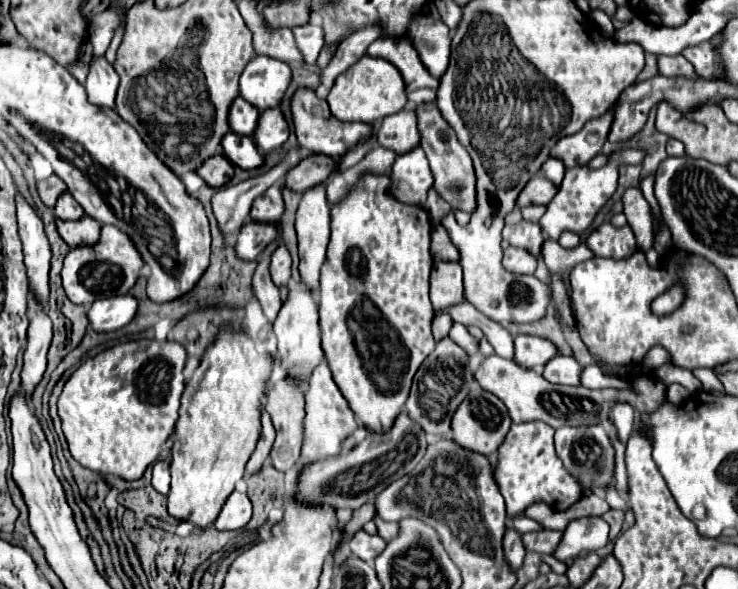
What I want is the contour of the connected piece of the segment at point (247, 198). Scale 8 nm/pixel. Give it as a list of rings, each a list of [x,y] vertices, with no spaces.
[[[290,150],[286,158],[282,158],[282,162],[268,174],[250,178],[236,186],[226,184],[218,188],[216,196],[212,198],[212,208],[220,224],[220,230],[226,234],[226,238],[230,238],[230,234],[238,234],[240,226],[248,220],[248,212],[254,198],[262,194],[266,188],[270,188],[274,182],[278,182],[278,178],[282,180],[284,174],[298,162],[300,162],[300,150]]]

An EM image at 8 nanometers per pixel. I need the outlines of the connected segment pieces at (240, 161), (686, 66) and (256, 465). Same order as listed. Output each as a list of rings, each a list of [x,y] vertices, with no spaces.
[[[226,134],[226,140],[222,140],[222,148],[226,158],[242,170],[254,170],[264,164],[264,154],[258,150],[254,138],[242,138],[240,134]]]
[[[658,56],[658,68],[660,74],[668,78],[690,78],[690,80],[696,78],[694,68],[682,56]]]
[[[266,398],[262,402],[262,432],[260,432],[260,438],[256,442],[256,450],[246,466],[246,474],[254,474],[260,470],[260,466],[264,464],[264,460],[268,458],[270,454],[270,446],[274,442],[274,426],[272,426],[272,420],[270,420],[270,414],[264,410],[264,404],[266,404]]]

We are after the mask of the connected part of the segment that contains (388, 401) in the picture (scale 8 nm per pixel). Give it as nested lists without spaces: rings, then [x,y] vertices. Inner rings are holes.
[[[388,174],[364,176],[358,190],[352,190],[342,204],[332,206],[330,218],[332,236],[320,276],[322,350],[334,374],[334,382],[362,426],[386,432],[402,412],[418,366],[436,344],[430,332],[434,308],[428,298],[428,276],[434,262],[430,254],[430,218],[424,208],[394,200]]]

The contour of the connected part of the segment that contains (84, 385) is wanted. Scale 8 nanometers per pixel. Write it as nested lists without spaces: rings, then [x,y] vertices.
[[[138,340],[138,342],[124,342],[124,344],[118,344],[118,346],[112,346],[100,354],[96,354],[90,362],[86,360],[72,376],[70,380],[66,382],[64,390],[62,390],[62,396],[58,400],[58,414],[62,418],[62,430],[64,430],[64,436],[68,440],[68,448],[70,448],[70,454],[88,470],[94,470],[94,472],[100,472],[100,474],[116,474],[118,478],[122,480],[140,480],[146,472],[146,468],[150,464],[154,464],[158,458],[160,458],[160,450],[162,450],[162,444],[168,440],[168,436],[174,432],[174,424],[178,420],[178,408],[180,408],[180,396],[184,392],[184,378],[182,378],[182,370],[184,370],[184,364],[186,364],[186,350],[178,344],[178,342],[162,342],[158,344],[156,340]]]

